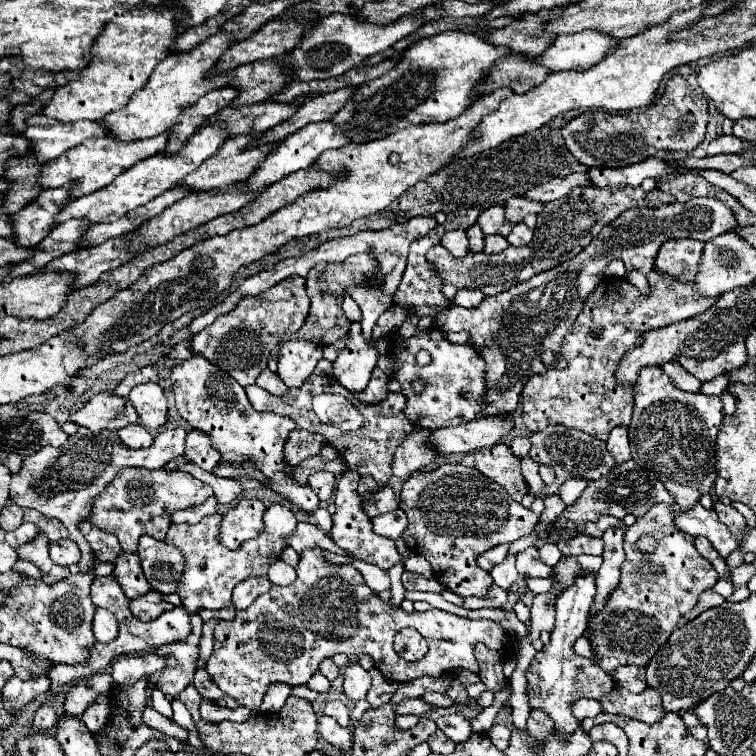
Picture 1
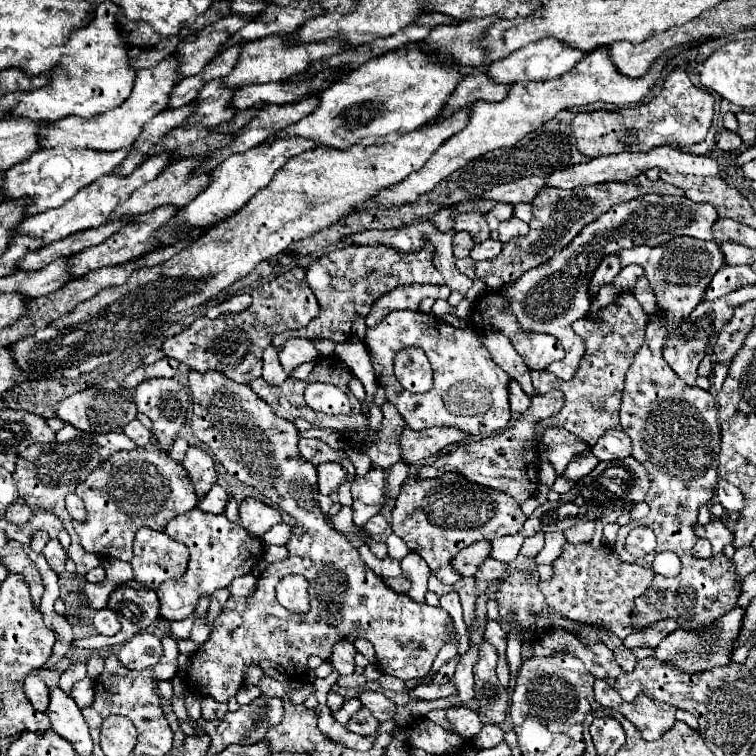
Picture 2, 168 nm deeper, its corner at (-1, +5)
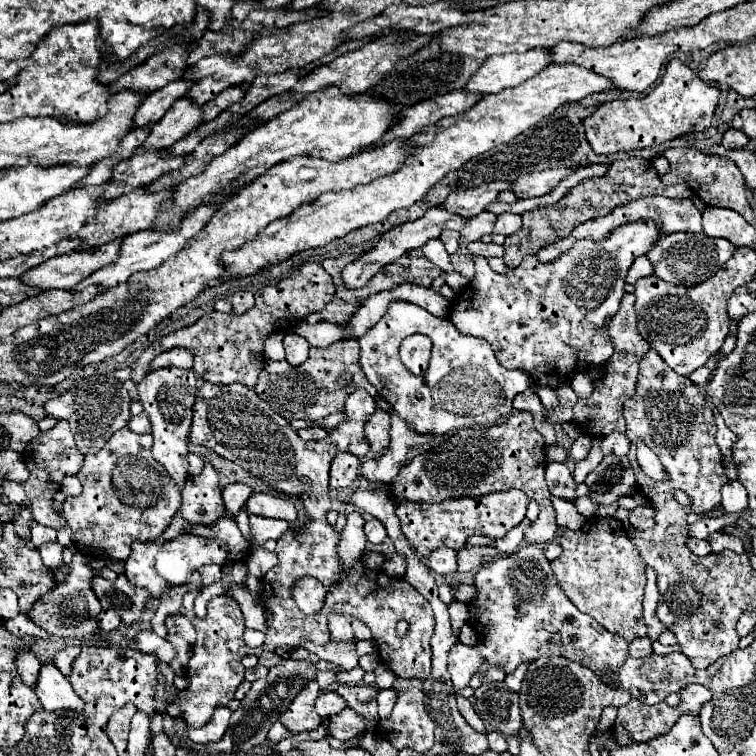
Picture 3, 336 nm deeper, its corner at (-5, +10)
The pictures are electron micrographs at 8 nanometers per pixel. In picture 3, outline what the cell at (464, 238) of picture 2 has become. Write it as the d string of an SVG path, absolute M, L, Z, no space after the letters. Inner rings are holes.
M444 230L440 236L440 240L444 242L444 246L450 254L454 254L458 250L458 238L460 238L460 232L456 232L456 230Z

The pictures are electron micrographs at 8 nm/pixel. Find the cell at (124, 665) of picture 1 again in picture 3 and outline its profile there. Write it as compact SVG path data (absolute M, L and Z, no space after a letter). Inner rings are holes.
M142 630L136 634L136 650L144 652L144 654L156 654L160 660L164 660L166 664L170 664L170 660L174 658L174 648L170 646L168 640L156 636L152 630Z

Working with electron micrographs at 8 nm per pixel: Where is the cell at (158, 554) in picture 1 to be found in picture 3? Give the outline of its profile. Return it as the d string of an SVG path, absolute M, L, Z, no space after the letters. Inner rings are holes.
M182 536L182 540L170 540L170 544L154 544L154 542L134 542L132 554L126 560L126 578L136 584L144 586L154 598L158 598L166 586L186 584L194 570L204 564L224 564L226 560L226 544L220 540L206 540L198 536Z

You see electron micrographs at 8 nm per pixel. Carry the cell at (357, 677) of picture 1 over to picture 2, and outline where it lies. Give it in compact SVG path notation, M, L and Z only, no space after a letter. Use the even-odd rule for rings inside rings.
M336 641L332 649L332 665L338 669L340 675L352 675L354 673L354 655L356 649L350 641Z

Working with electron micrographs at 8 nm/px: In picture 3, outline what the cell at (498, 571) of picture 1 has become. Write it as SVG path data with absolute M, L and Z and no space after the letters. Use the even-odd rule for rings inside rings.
M484 680L474 696L478 698L476 712L484 720L486 732L496 730L504 736L512 736L522 728L518 694L510 692L504 682Z

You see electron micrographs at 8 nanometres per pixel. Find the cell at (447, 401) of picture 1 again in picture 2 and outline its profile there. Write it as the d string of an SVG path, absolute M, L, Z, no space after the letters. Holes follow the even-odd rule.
M392 311L376 327L366 329L364 345L370 353L376 381L386 389L386 401L404 417L406 425L420 431L426 427L456 427L466 435L490 435L510 423L508 383L510 377L500 369L474 329L456 329L442 319L420 311ZM400 313L402 321L400 321ZM402 347L422 347L432 363L434 385L426 393L410 393L398 383L392 371L394 355ZM464 377L466 379L460 379Z

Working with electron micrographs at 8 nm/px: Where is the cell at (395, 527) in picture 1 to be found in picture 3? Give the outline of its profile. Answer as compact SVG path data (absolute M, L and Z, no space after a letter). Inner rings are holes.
M368 520L364 524L364 532L366 532L366 538L372 542L372 544L380 544L384 538L386 538L386 528L382 526L380 520Z

